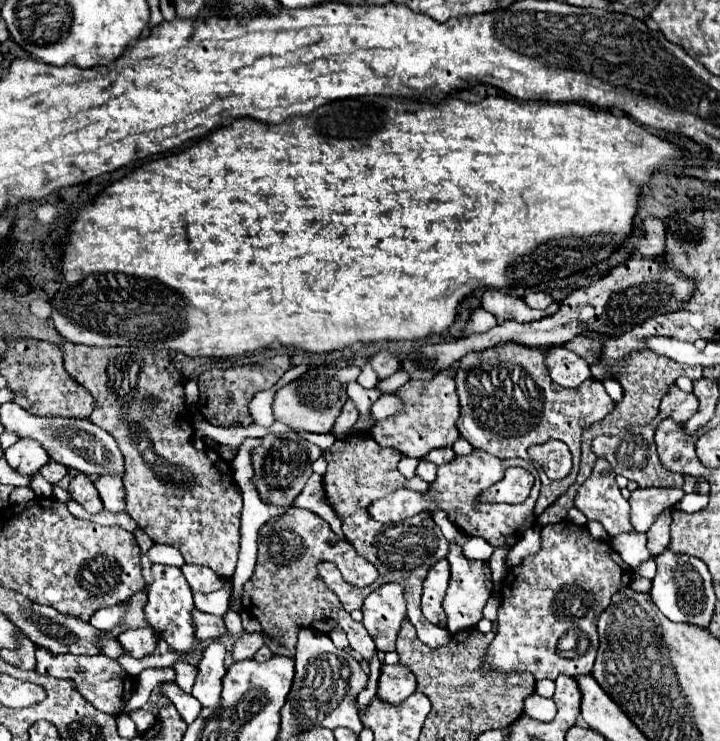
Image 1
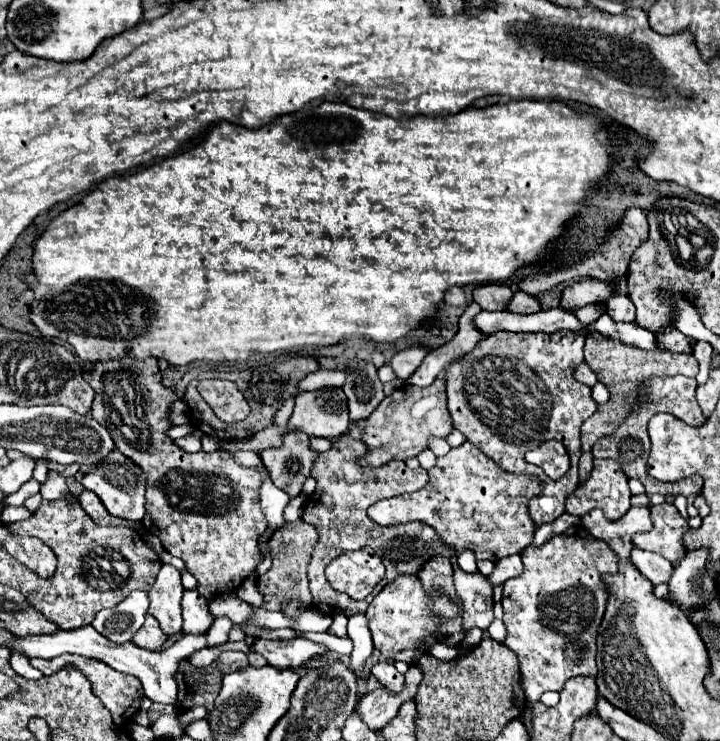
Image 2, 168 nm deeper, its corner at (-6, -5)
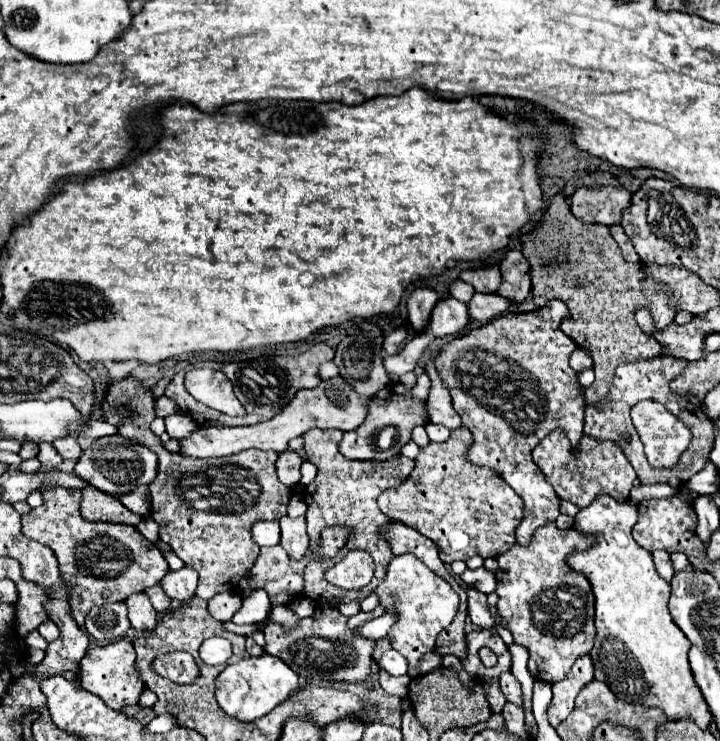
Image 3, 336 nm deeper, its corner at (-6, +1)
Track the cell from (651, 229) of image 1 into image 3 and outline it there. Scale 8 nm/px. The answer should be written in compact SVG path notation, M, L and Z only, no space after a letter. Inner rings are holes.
M596 187L596 189L576 189L572 195L572 213L584 223L620 225L622 213L630 207L630 193L622 187Z

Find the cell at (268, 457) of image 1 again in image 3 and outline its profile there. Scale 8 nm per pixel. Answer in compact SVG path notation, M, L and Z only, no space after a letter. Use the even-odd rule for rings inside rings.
M286 449L284 453L278 455L276 459L276 469L278 469L278 479L286 485L286 487L294 487L300 483L300 465L302 465L302 457L292 451Z

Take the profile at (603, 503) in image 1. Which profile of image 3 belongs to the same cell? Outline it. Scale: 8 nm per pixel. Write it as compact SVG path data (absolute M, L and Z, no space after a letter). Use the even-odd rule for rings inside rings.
M552 431L546 439L542 439L532 451L534 463L542 469L546 479L552 483L554 491L560 499L576 503L578 507L588 507L596 497L610 495L616 501L628 501L632 481L636 473L632 465L626 461L620 447L612 441L592 441L590 437L582 437L580 441L580 457L574 457L570 441L566 439L564 431Z

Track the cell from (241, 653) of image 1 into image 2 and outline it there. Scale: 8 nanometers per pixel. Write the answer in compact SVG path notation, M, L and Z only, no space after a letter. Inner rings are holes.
M296 637L290 641L266 641L258 639L252 645L252 651L260 653L270 665L282 667L282 669L300 669L310 659L324 655L328 651L322 643L312 643L308 639Z

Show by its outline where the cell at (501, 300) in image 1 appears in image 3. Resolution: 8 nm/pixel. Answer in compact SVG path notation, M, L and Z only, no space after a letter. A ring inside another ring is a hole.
M482 267L482 269L468 269L460 275L462 281L470 283L478 293L496 293L498 285L502 283L498 267Z

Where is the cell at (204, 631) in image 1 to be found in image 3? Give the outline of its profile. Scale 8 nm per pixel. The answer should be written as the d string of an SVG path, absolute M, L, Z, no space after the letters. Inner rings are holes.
M186 567L180 571L168 571L160 583L170 599L176 599L180 605L186 605L186 601L194 597L194 589L198 585L198 573Z

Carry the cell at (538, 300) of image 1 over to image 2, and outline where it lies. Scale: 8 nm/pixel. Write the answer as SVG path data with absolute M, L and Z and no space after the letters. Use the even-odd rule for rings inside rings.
M516 291L512 301L506 305L506 311L518 313L518 315L530 315L530 313L538 313L540 311L540 303L538 303L536 297Z

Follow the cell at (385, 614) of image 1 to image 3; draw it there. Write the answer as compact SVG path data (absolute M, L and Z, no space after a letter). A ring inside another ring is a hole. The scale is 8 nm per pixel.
M400 555L392 559L386 577L378 585L376 593L380 597L380 607L384 609L384 613L386 611L396 613L396 621L388 631L388 641L392 649L400 651L408 659L410 663L408 673L410 677L416 677L420 657L434 649L438 633L452 623L460 599L456 591L450 585L446 585L446 581L442 581L442 577L438 577L434 571L430 571L424 563L420 563L412 555Z

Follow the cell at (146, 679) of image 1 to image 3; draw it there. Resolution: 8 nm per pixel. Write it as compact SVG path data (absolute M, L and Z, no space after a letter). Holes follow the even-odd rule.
M133 705L130 707L126 707L121 712L128 716L138 717L138 720L143 725L147 725L152 719L152 718L147 718L147 717L151 717L150 715L145 715L147 712L147 709L144 709L140 707L139 705Z

